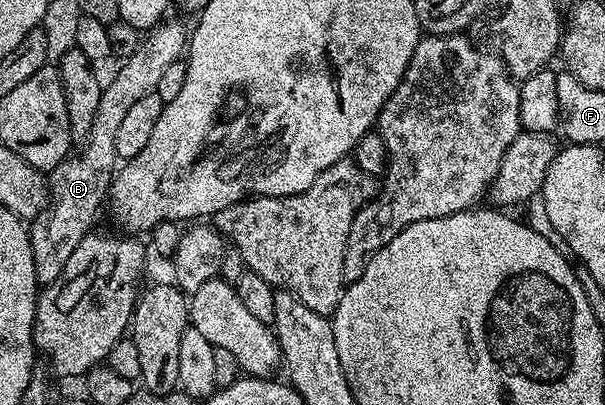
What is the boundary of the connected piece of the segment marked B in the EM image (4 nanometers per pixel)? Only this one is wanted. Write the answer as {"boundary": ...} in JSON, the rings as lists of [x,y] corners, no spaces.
{"boundary":[[[171,20],[160,21],[153,31],[148,32],[140,40],[137,51],[133,51],[133,55],[120,64],[123,66],[112,75],[111,82],[103,85],[101,103],[97,105],[97,115],[93,115],[93,127],[80,148],[83,150],[68,156],[56,169],[50,170],[47,206],[29,225],[33,271],[40,286],[53,283],[53,279],[65,271],[69,255],[77,251],[77,243],[81,243],[81,239],[85,239],[96,228],[95,216],[102,205],[104,208],[109,197],[111,178],[117,172],[117,130],[129,107],[133,107],[137,99],[145,99],[145,95],[155,92],[165,67],[173,67],[173,63],[184,56],[189,44],[188,26]]]}

